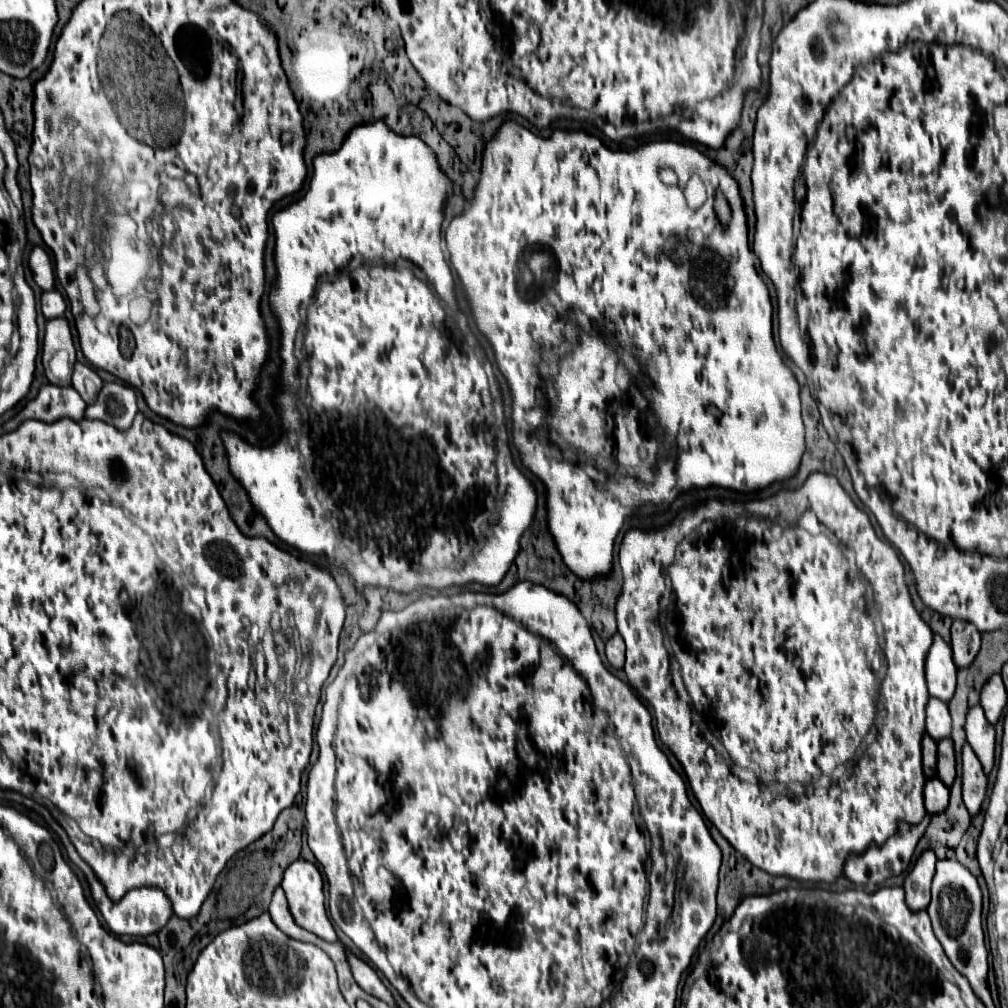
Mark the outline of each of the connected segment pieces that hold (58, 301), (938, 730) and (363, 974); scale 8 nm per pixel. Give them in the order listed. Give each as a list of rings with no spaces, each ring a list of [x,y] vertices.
[[[58,290],[42,292],[42,296],[40,296],[40,310],[42,310],[46,320],[58,318],[58,316],[64,316],[66,302],[64,302],[64,298],[62,298],[62,294]]]
[[[930,698],[926,704],[926,732],[938,742],[950,736],[950,712],[946,702]]]
[[[346,948],[346,956],[348,956],[348,964],[350,964],[350,970],[352,970],[352,976],[354,976],[354,980],[358,982],[358,986],[362,988],[362,990],[366,990],[366,992],[370,992],[372,996],[376,996],[376,998],[380,998],[380,1000],[386,1000],[386,1004],[390,1004],[390,1006],[396,1006],[394,1004],[394,998],[392,998],[392,994],[386,990],[386,986],[380,982],[380,978],[378,978],[378,974],[364,962],[364,960],[360,960],[358,956],[354,956],[348,948]]]

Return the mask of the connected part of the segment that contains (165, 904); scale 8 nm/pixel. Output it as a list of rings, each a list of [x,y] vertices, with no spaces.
[[[66,840],[62,846],[66,848],[68,858],[84,872],[84,878],[86,878],[86,882],[88,882],[90,894],[92,894],[92,898],[94,898],[94,902],[96,902],[102,918],[106,920],[108,928],[110,928],[114,934],[118,934],[118,936],[120,936],[120,934],[128,934],[128,936],[150,936],[150,934],[162,930],[162,926],[164,926],[164,924],[168,922],[168,918],[172,916],[172,914],[170,914],[170,902],[166,900],[166,896],[162,894],[162,890],[156,890],[156,888],[136,888],[136,890],[126,892],[126,896],[124,896],[118,904],[114,904],[114,902],[106,896],[102,884],[98,884],[92,868],[78,856],[78,852],[76,852],[74,846],[70,844],[70,840]]]

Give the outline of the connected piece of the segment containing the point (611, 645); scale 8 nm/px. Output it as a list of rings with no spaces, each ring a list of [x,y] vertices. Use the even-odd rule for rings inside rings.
[[[614,634],[606,642],[606,658],[608,658],[610,666],[614,666],[614,668],[624,666],[624,640],[622,640],[620,634]]]

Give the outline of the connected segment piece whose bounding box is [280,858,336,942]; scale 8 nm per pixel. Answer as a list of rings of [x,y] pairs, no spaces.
[[[296,860],[292,862],[286,872],[284,872],[284,878],[282,878],[282,884],[280,888],[284,890],[286,894],[286,900],[288,900],[288,908],[290,908],[290,914],[294,918],[294,922],[302,928],[306,928],[308,932],[314,932],[316,936],[320,936],[322,940],[326,942],[336,942],[336,932],[334,932],[334,926],[330,922],[330,918],[326,916],[326,910],[324,910],[324,890],[322,890],[322,876],[318,872],[318,868],[312,864],[312,862],[306,862],[306,860]]]

